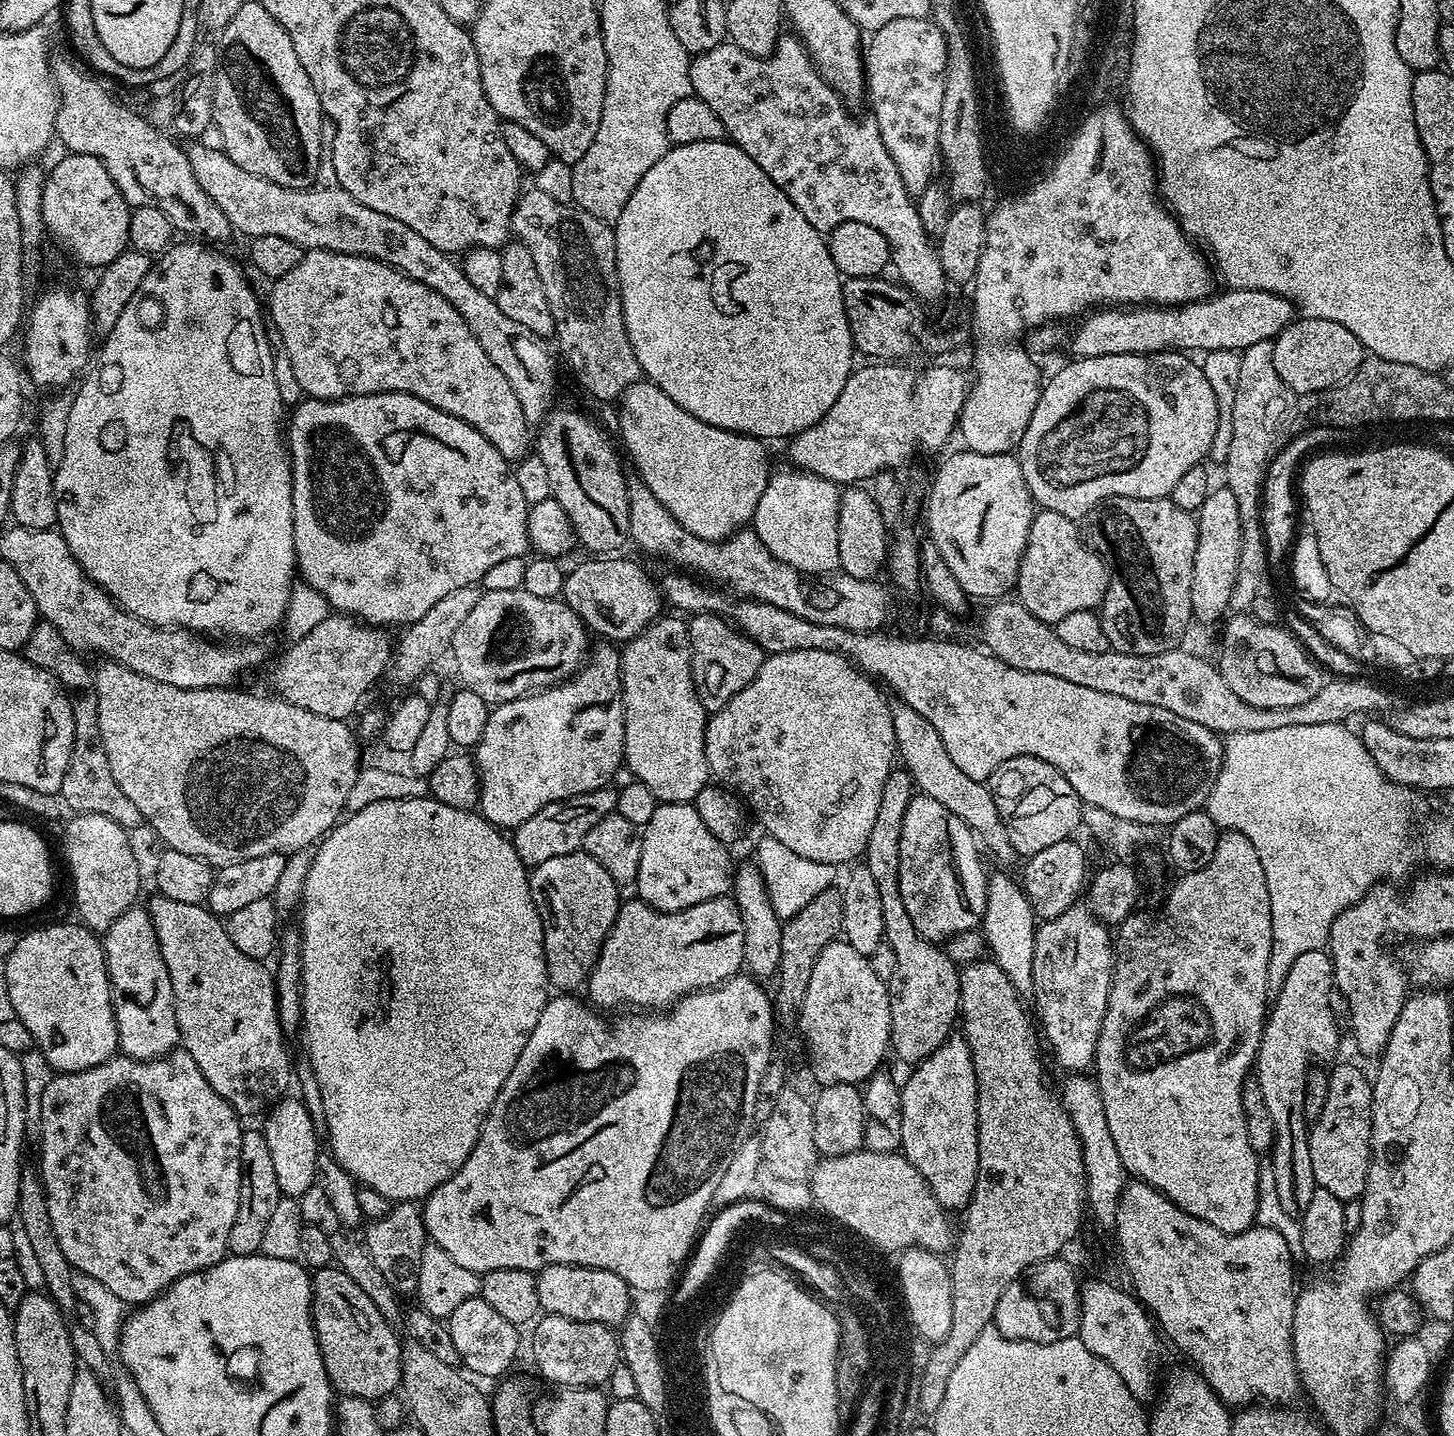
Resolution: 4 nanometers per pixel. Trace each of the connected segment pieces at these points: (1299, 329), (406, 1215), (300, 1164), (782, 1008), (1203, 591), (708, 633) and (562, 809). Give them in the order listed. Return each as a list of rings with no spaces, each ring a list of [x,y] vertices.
[[[1293,319],[1272,341],[1274,346],[1274,370],[1278,370],[1278,378],[1290,386],[1297,394],[1326,390],[1330,386],[1346,380],[1366,358],[1363,346],[1346,330],[1346,326],[1338,326],[1338,322],[1325,320]]]
[[[401,1200],[389,1207],[381,1220],[371,1221],[367,1225],[362,1243],[368,1249],[374,1266],[382,1273],[382,1278],[390,1282],[397,1294],[415,1293],[416,1272],[420,1269],[420,1259],[424,1257],[424,1245],[429,1243],[428,1233],[424,1230],[423,1211],[411,1200]]]
[[[286,1096],[278,1100],[267,1111],[262,1131],[266,1138],[266,1146],[269,1147],[270,1158],[273,1159],[274,1174],[278,1178],[281,1195],[299,1198],[316,1182],[316,1162],[320,1145],[316,1136],[317,1125],[310,1118],[304,1102],[297,1097],[290,1097]]]
[[[835,887],[827,888],[818,897],[783,923],[782,949],[779,958],[779,970],[776,975],[776,992],[773,993],[773,1012],[777,1025],[781,1028],[792,1029],[799,1023],[804,996],[812,975],[814,962],[827,944],[837,939],[842,928],[843,893]]]
[[[1227,486],[1213,487],[1208,493],[1206,502],[1202,502],[1200,511],[1195,513],[1198,526],[1198,550],[1194,550],[1194,578],[1190,578],[1190,606],[1192,607],[1193,621],[1215,625],[1221,610],[1228,608],[1230,594],[1234,590],[1234,573],[1236,573],[1237,554],[1236,548],[1240,548],[1240,520],[1236,520],[1236,504],[1238,498],[1230,494]]]
[[[711,612],[693,615],[687,621],[688,641],[692,647],[692,677],[696,693],[709,713],[716,712],[738,690],[742,690],[756,677],[764,661],[765,652],[733,626],[725,617],[714,616]]]
[[[605,786],[542,806],[538,814],[526,818],[526,822],[522,822],[511,833],[510,839],[518,858],[522,858],[525,866],[535,866],[542,862],[550,862],[550,858],[558,858],[562,854],[581,851],[590,829],[602,822],[602,818],[616,811],[616,793],[615,787]]]

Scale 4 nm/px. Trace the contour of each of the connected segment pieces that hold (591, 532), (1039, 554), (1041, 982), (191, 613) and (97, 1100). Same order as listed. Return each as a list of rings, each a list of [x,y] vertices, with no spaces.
[[[560,408],[549,412],[547,420],[539,425],[540,437],[535,437],[534,452],[546,462],[550,473],[552,499],[559,502],[570,518],[576,531],[579,547],[589,548],[592,554],[616,554],[620,547],[629,543],[630,506],[628,505],[629,477],[620,469],[620,460],[608,441],[608,436],[584,412],[572,408]]]
[[[1037,511],[1016,575],[1014,592],[1018,602],[1034,618],[1053,626],[1077,610],[1096,610],[1104,603],[1108,571],[1099,554],[1086,543],[1081,529],[1079,532],[1076,527],[1077,521],[1062,514]]]
[[[1084,902],[1073,904],[1070,910],[1058,914],[1058,918],[1043,921],[1036,929],[1034,978],[1030,992],[1031,995],[1036,995],[1036,1010],[1040,1014],[1038,1024],[1042,1029],[1043,1039],[1044,1036],[1048,1039],[1053,1058],[1068,1074],[1087,1073],[1096,1063],[1096,1047],[1102,1022],[1106,1018],[1114,967],[1114,936],[1108,932],[1111,932],[1109,925],[1101,922]]]
[[[184,242],[188,244],[173,243],[168,251],[163,253],[153,263],[152,268],[146,274],[142,286],[134,290],[134,298],[126,302],[126,310],[114,322],[114,330],[110,330],[108,336],[103,337],[101,346],[98,348],[98,355],[94,363],[87,369],[86,375],[79,381],[80,389],[72,396],[70,406],[70,419],[66,421],[66,450],[62,454],[59,464],[55,465],[52,485],[56,495],[56,523],[58,531],[64,537],[66,546],[70,546],[70,554],[82,566],[84,573],[100,585],[120,607],[125,608],[131,616],[136,616],[155,628],[186,628],[189,632],[197,634],[204,632],[220,631],[228,638],[239,638],[244,642],[252,642],[256,636],[264,636],[267,632],[272,632],[281,627],[284,619],[284,611],[288,609],[288,599],[294,587],[294,579],[298,569],[296,566],[296,551],[294,550],[294,506],[292,505],[292,461],[288,459],[288,446],[286,443],[286,405],[278,394],[278,385],[274,382],[274,358],[270,350],[270,342],[264,333],[266,323],[265,317],[260,317],[262,312],[262,300],[252,293],[252,288],[248,285],[248,280],[244,277],[244,272],[227,256],[224,252],[219,252],[219,247],[205,246],[200,242]]]
[[[183,1050],[173,1051],[159,1060],[135,1060],[117,1054],[112,1059],[81,1072],[53,1075],[50,1086],[46,1086],[46,1094],[42,1094],[38,1176],[44,1186],[50,1222],[54,1226],[58,1246],[62,1246],[62,1254],[66,1254],[69,1265],[77,1272],[90,1274],[90,1278],[98,1278],[98,1282],[102,1282],[102,1286],[108,1287],[112,1293],[118,1294],[125,1305],[139,1306],[160,1295],[178,1278],[206,1270],[229,1255],[230,1226],[234,1226],[234,1217],[238,1214],[240,1193],[240,1120],[238,1113],[220,1097],[214,1086],[210,1086],[210,1082],[202,1078],[198,1062],[194,1062],[194,1058],[190,1058],[190,1054]]]

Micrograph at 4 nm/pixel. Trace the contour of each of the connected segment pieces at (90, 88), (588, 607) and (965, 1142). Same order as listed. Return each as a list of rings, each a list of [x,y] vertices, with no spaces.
[[[55,59],[51,63],[52,79],[55,80],[59,104],[57,106],[57,118],[55,139],[65,144],[67,151],[72,154],[86,154],[98,158],[102,166],[106,166],[106,174],[114,178],[114,186],[126,198],[126,202],[132,208],[141,206],[154,206],[170,218],[173,229],[177,233],[185,232],[185,237],[195,238],[200,242],[220,242],[216,240],[228,240],[234,236],[232,223],[218,210],[216,203],[198,186],[198,178],[194,178],[194,170],[190,170],[190,162],[183,147],[175,140],[160,139],[152,132],[153,126],[147,115],[139,116],[132,108],[119,104],[102,85],[99,79],[93,78],[87,71],[79,72],[68,60]]]
[[[588,558],[577,568],[568,568],[564,578],[562,599],[578,614],[589,633],[596,632],[608,642],[627,642],[645,632],[661,615],[662,592],[632,560],[620,558]]]
[[[953,1034],[938,1046],[936,1052],[911,1069],[908,1081],[903,1081],[900,1097],[902,1098],[902,1138],[899,1151],[922,1174],[932,1193],[945,1210],[952,1208],[967,1209],[974,1194],[974,1186],[980,1171],[978,1170],[978,1086],[974,1074],[974,1062],[970,1046],[963,1035]]]

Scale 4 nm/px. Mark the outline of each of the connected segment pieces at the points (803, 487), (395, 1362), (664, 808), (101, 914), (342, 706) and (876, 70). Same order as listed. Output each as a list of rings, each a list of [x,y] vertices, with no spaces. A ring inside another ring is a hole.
[[[799,470],[788,472],[773,471],[768,477],[768,485],[758,498],[758,506],[752,515],[751,527],[758,534],[762,546],[770,550],[774,558],[798,569],[801,574],[831,574],[840,567],[838,558],[838,510],[841,489],[834,482],[821,476]]]
[[[338,1267],[317,1268],[312,1278],[312,1325],[316,1331],[316,1341],[322,1354],[324,1370],[333,1389],[340,1396],[357,1396],[363,1400],[379,1402],[383,1396],[400,1388],[400,1349],[402,1340],[396,1337],[397,1329],[378,1314],[378,1306]]]
[[[657,803],[650,822],[646,822],[640,838],[642,842],[642,862],[638,862],[638,874],[634,885],[635,895],[651,908],[659,912],[681,912],[698,902],[713,900],[725,895],[731,889],[734,863],[728,857],[729,849],[706,828],[699,817],[695,803]]]
[[[85,812],[73,815],[64,826],[64,856],[72,871],[72,892],[76,895],[79,919],[85,928],[103,934],[141,895],[137,862],[128,841],[129,829],[102,814]]]
[[[330,614],[306,638],[295,641],[292,649],[281,658],[272,672],[272,688],[279,699],[290,702],[294,706],[302,706],[302,710],[310,710],[310,714],[322,714],[322,718],[334,718],[347,721],[352,711],[361,707],[360,699],[372,688],[372,683],[379,676],[383,677],[390,667],[394,656],[394,644],[385,629],[369,626],[353,617],[343,614]]]
[[[898,18],[882,26],[882,30],[871,33],[866,44],[864,57],[864,75],[866,77],[866,96],[872,99],[872,112],[878,130],[882,134],[882,142],[886,150],[890,150],[890,158],[894,158],[894,166],[898,166],[898,174],[902,174],[902,182],[913,197],[919,198],[926,186],[933,183],[932,171],[938,168],[940,150],[940,119],[942,118],[942,90],[944,75],[948,69],[948,43],[935,19]]]

